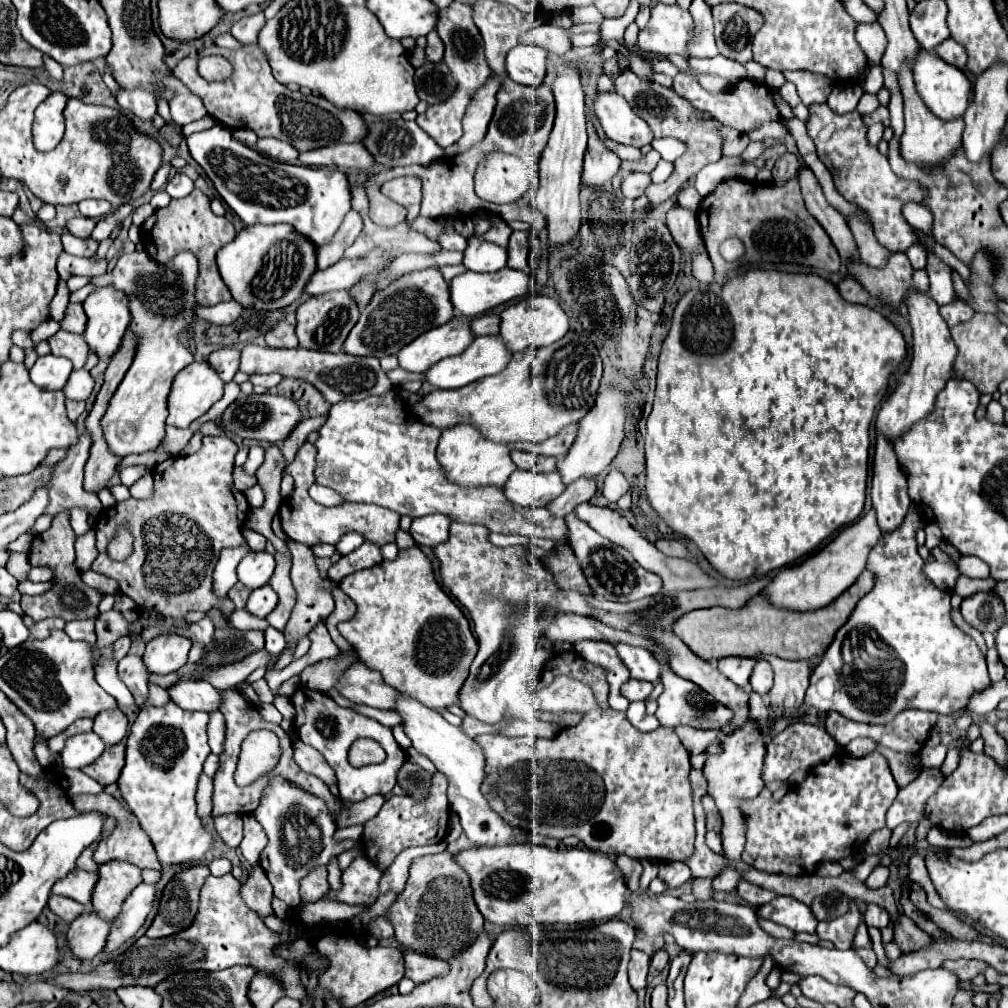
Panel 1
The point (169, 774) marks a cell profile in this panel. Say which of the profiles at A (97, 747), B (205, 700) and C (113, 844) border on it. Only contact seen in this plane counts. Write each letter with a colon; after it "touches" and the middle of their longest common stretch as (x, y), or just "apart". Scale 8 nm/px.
A: apart
B: touches (187, 709)
C: touches (146, 833)

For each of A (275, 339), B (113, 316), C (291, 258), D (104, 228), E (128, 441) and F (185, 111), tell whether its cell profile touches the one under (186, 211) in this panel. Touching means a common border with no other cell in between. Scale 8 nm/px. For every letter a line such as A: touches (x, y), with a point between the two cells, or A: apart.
A: apart
B: apart
C: touches (218, 268)
D: apart
E: touches (176, 254)
F: apart

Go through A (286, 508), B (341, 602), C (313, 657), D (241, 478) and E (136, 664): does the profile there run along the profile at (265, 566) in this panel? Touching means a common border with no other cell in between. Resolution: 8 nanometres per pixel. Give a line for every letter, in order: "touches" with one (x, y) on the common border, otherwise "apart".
A: apart
B: apart
C: apart
D: apart
E: apart

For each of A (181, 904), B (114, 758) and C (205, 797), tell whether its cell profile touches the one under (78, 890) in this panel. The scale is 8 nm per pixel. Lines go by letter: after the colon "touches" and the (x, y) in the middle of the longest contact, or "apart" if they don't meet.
A: apart
B: apart
C: apart

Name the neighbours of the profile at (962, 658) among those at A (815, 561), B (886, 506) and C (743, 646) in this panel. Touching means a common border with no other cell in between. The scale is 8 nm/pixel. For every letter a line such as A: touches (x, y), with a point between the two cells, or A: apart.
A: touches (870, 551)
B: touches (902, 524)
C: touches (855, 605)

